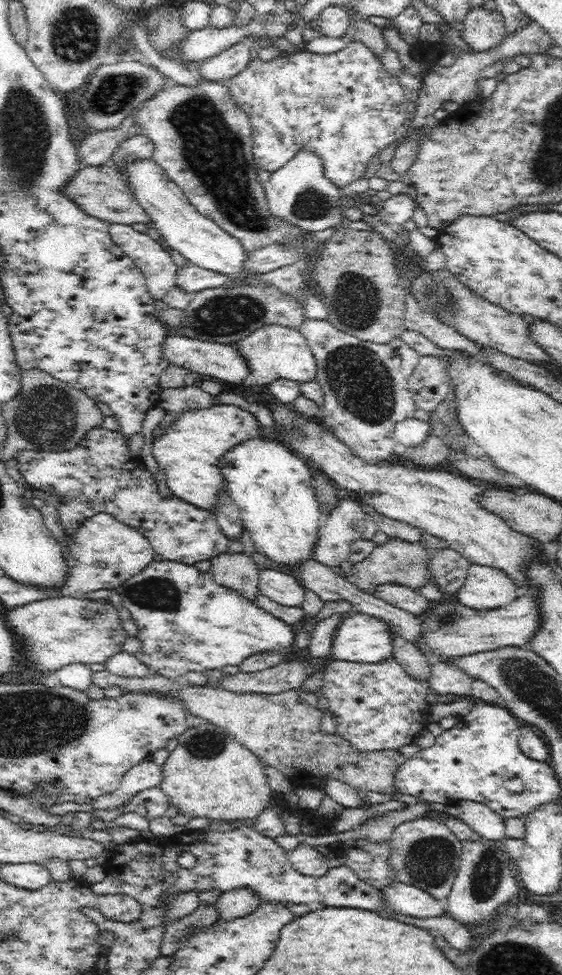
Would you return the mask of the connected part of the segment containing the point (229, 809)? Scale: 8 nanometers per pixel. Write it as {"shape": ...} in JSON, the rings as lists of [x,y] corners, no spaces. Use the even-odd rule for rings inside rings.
{"shape":[[[202,723],[177,737],[177,747],[162,765],[161,790],[178,813],[209,820],[257,818],[271,799],[272,790],[261,760],[242,746],[224,727]]]}

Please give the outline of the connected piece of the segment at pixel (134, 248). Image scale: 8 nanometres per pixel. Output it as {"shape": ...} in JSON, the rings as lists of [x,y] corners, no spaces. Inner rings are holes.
{"shape":[[[109,223],[109,228],[108,233],[112,241],[116,243],[116,246],[121,248],[142,271],[150,296],[153,299],[163,299],[168,289],[174,286],[176,275],[180,269],[180,267],[174,263],[172,257],[170,257],[169,249],[167,249],[162,242],[152,240],[148,234],[136,232],[132,225]]]}

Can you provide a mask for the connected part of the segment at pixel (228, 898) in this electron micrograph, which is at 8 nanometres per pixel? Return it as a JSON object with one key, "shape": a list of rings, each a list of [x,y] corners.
{"shape":[[[247,886],[226,890],[226,892],[223,892],[219,896],[215,903],[219,918],[223,918],[224,920],[248,916],[248,914],[252,914],[260,905],[260,897]]]}

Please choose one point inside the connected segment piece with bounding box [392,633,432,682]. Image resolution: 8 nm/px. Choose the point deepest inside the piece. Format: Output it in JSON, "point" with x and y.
{"point":[406,653]}

